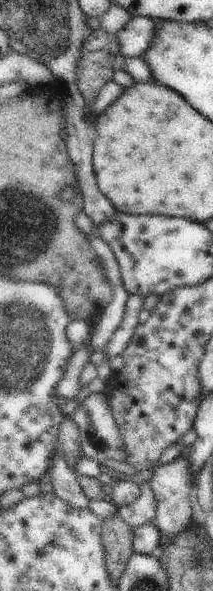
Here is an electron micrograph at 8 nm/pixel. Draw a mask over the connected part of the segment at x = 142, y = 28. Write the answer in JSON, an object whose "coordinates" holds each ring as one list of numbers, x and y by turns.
{"coordinates":[[134,17,116,38,120,44,120,55,129,59,144,58,147,51,153,47,153,41,157,37,158,23,158,20,151,17]]}

